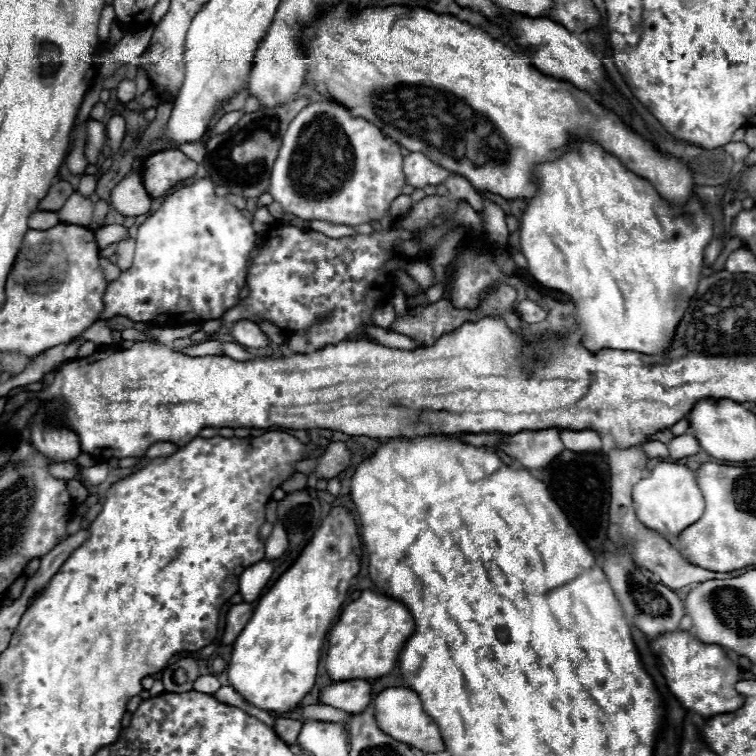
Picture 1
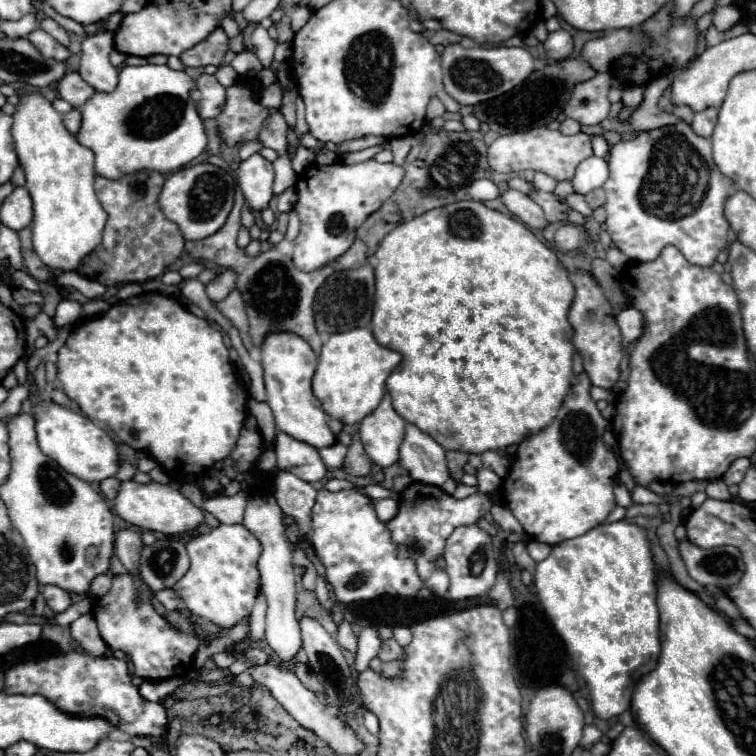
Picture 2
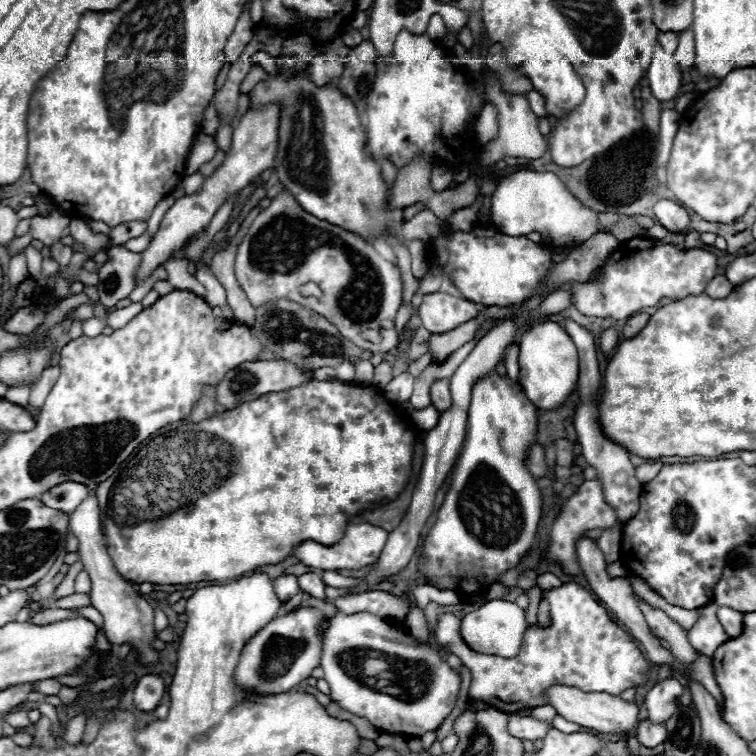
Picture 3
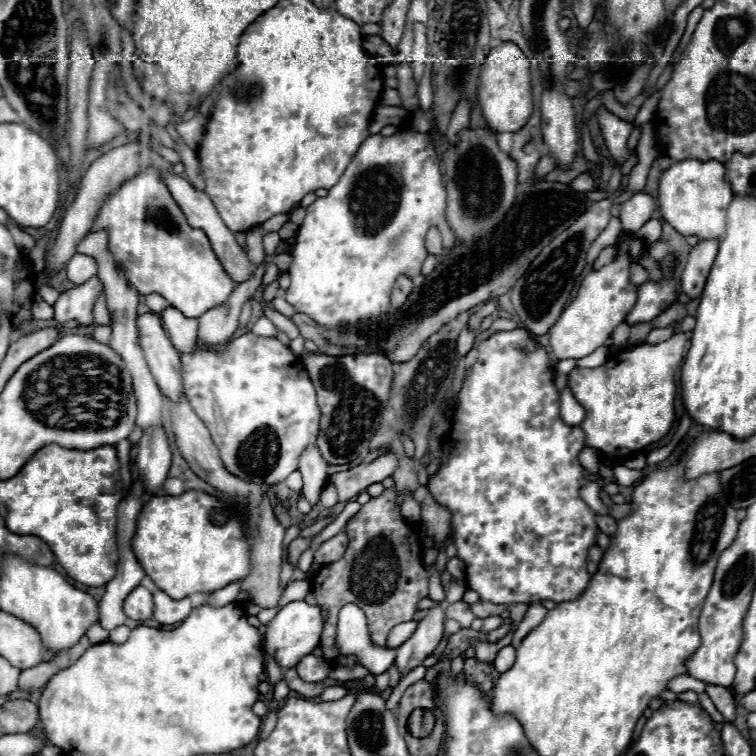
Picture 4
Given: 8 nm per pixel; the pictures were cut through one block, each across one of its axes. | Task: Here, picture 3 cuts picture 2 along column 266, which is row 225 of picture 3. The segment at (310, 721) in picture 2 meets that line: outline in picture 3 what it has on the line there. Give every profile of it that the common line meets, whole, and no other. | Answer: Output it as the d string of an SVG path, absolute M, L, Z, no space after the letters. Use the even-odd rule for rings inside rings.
M660 198L654 204L654 216L670 232L684 232L690 224L690 214L686 212L686 208L666 198Z

